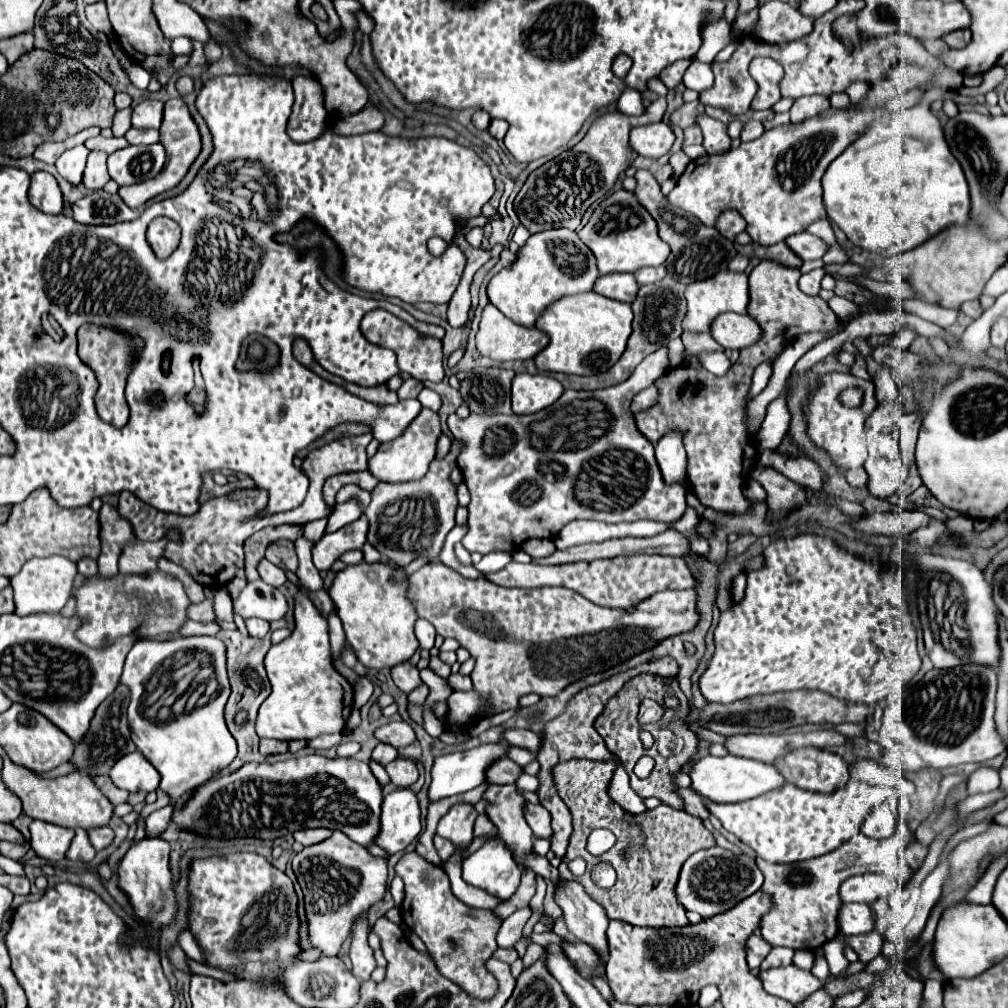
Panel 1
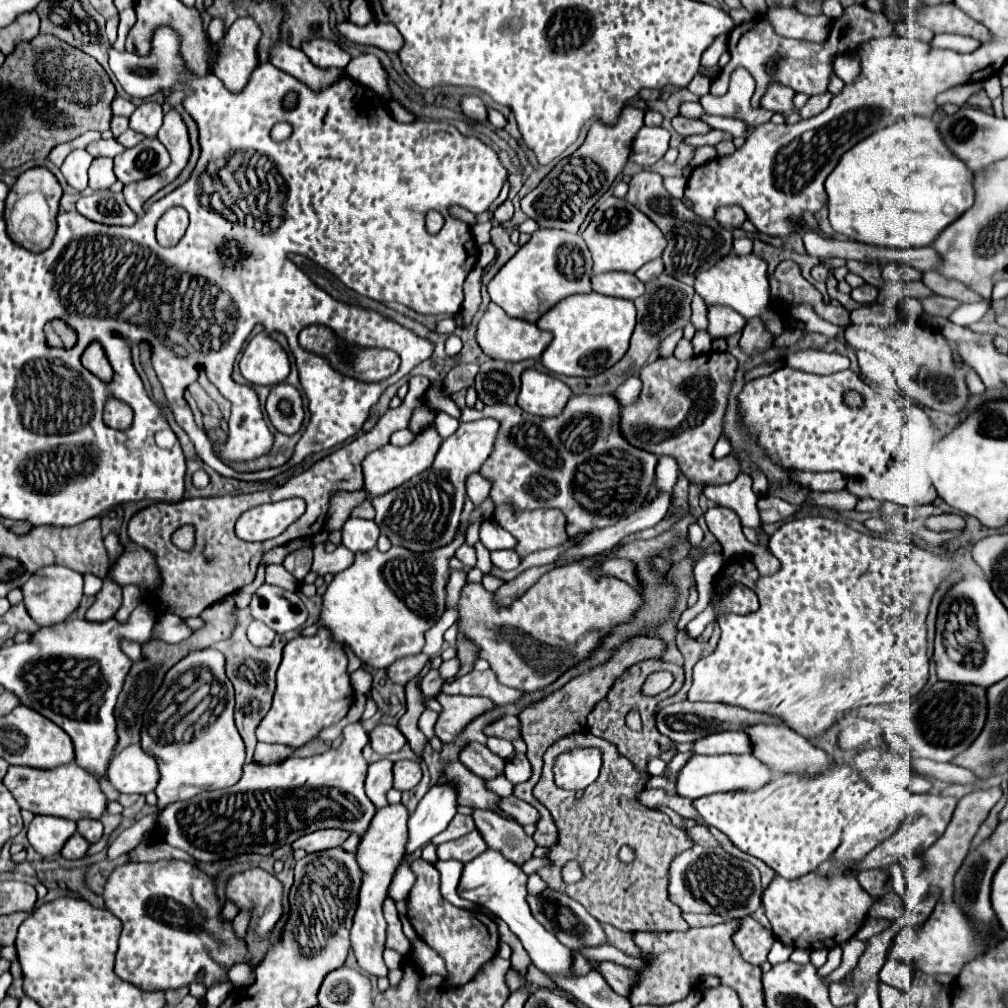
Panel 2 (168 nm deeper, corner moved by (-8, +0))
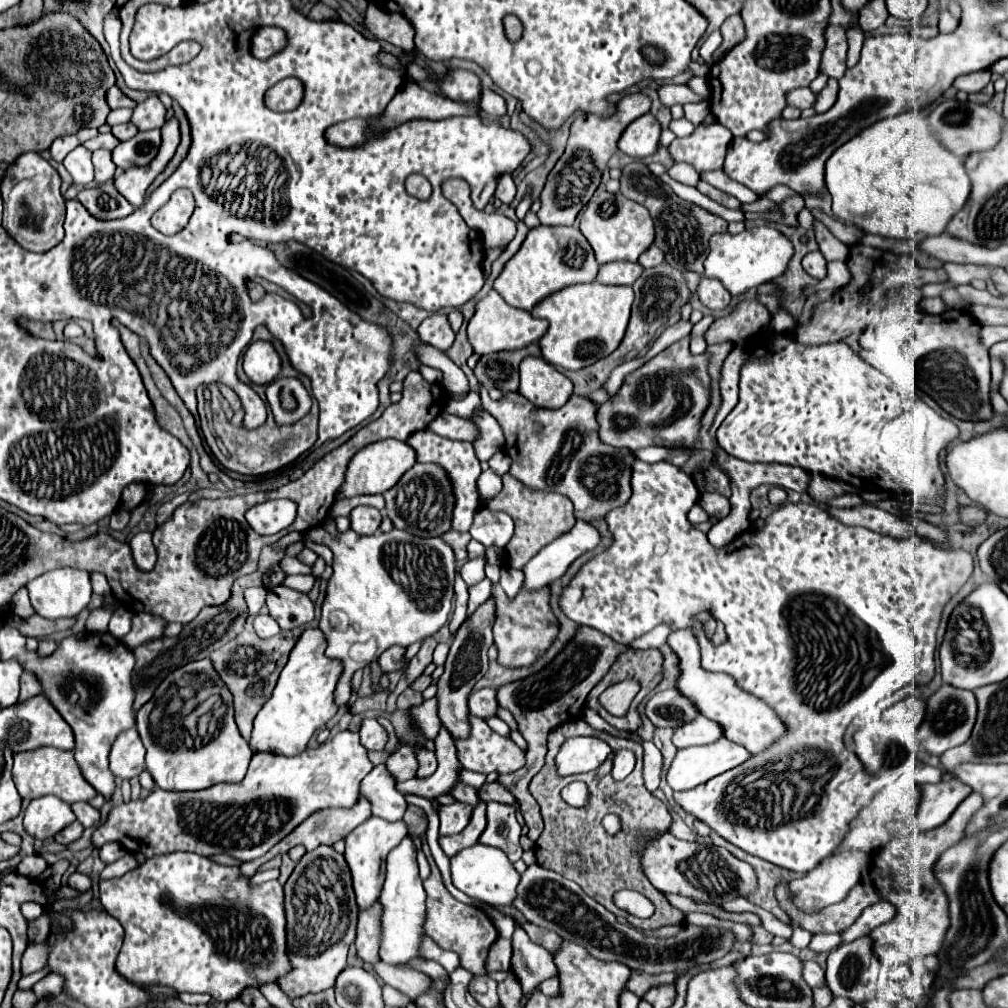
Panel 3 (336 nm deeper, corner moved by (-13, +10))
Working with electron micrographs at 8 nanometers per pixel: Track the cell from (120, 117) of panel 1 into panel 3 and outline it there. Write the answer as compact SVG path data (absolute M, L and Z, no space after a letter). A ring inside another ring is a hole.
M132 109L111 110L106 122L109 123L110 126L115 125L115 123L127 123L130 121L132 113Z

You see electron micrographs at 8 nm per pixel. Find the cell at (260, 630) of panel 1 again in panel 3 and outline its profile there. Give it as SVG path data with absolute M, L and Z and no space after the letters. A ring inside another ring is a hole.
M255 615L253 619L253 627L255 627L255 633L261 637L261 639L267 639L267 637L273 637L277 635L281 629L279 625L271 619L271 615Z

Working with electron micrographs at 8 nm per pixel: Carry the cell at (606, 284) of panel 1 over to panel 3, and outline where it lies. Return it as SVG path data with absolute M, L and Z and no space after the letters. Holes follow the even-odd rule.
M617 261L607 263L599 267L597 281L603 285L633 285L643 273L643 267L639 263L629 261Z

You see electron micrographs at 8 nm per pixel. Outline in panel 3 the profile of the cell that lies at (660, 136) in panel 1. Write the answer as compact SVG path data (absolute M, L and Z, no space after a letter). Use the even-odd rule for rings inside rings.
M647 113L643 117L637 117L621 135L619 149L631 157L643 159L651 157L659 149L661 139L661 125L659 121Z

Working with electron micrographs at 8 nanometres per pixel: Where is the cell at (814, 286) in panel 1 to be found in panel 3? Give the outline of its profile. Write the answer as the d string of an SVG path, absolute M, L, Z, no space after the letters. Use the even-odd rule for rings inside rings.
M811 251L803 257L803 267L805 271L811 275L811 277L817 277L817 279L823 279L827 275L827 261L825 257L821 255L821 251Z

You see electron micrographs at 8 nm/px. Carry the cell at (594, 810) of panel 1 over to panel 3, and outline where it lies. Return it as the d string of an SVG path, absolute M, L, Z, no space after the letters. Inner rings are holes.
M583 719L579 721L569 721L563 723L561 727L553 729L549 733L549 751L547 751L547 761L543 765L543 769L539 771L539 775L533 777L531 785L529 785L531 795L537 799L539 807L541 807L541 815L545 819L545 831L541 833L541 837L535 841L535 855L537 855L537 863L543 865L545 869L553 869L561 875L565 875L567 879L573 879L587 895L591 895L595 901L599 901L603 907L607 907L611 913L625 917L633 927L639 929L657 929L663 925L685 925L685 915L675 909L667 897L657 891L647 875L643 873L643 865L641 865L641 853L645 843L649 843L653 837L663 835L669 831L671 827L671 813L667 809L667 805L663 801L659 801L653 793L649 793L645 789L643 783L643 747L631 739L625 737L617 737L617 735L609 735L605 731L597 731L593 729L589 723L585 723ZM573 735L595 735L603 741L607 741L613 749L613 753L605 759L605 763L589 773L583 775L573 775L573 777L565 777L561 779L557 775L555 769L555 753L557 749L563 745L565 739L573 737ZM619 749L631 749L637 757L637 765L631 771L631 775L627 775L623 781L615 781L611 775L613 769L613 757ZM571 781L585 781L591 793L591 801L587 807L571 807L563 801L561 797L561 789L571 783ZM607 813L615 813L621 817L623 823L623 831L619 835L607 835L607 831L601 825L601 819ZM569 851L579 851L585 857L585 867L583 869L569 869L563 863L563 855ZM621 889L633 889L643 893L647 899L651 899L651 903L655 905L655 913L649 919L637 919L631 913L619 909L613 903L613 895Z

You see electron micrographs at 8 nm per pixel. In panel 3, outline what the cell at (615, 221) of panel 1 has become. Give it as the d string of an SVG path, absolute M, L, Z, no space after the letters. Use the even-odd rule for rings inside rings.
M609 191L597 193L587 203L581 217L581 231L593 247L599 265L611 261L637 261L639 255L655 243L655 227L647 207L639 205L637 201L625 199L621 193Z

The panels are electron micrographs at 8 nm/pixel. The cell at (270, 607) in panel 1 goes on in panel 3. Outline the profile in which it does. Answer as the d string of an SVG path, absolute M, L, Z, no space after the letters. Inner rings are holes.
M277 585L267 591L267 609L285 631L313 621L315 615L309 595L285 585Z

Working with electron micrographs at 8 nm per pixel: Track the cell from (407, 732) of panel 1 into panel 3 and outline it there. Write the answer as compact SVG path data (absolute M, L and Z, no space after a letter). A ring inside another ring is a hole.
M363 719L359 735L361 735L361 743L369 751L381 751L389 741L389 733L377 723L377 719Z

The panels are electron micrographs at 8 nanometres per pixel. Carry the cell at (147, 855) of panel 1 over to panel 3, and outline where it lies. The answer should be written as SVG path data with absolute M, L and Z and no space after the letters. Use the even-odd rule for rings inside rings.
M175 851L155 855L123 877L101 879L99 891L103 909L125 929L123 947L115 963L117 971L139 987L163 985L177 993L209 993L217 1001L229 1001L239 997L245 987L259 987L265 981L277 981L277 977L289 971L289 961L285 959L283 887L279 881L249 887L247 879L239 877L239 867L217 865L207 857Z

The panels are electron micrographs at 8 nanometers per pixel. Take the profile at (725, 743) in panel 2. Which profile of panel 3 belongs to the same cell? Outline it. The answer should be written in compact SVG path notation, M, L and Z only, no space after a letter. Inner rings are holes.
M703 715L693 719L693 723L685 723L685 727L675 729L673 743L677 749L691 747L691 745L709 745L723 737L723 727Z

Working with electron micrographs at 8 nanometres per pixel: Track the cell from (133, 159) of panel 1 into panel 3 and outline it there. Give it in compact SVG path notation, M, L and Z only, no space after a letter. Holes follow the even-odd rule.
M139 131L135 137L119 143L117 149L113 149L113 163L121 169L129 167L145 167L149 165L161 147L161 131Z

